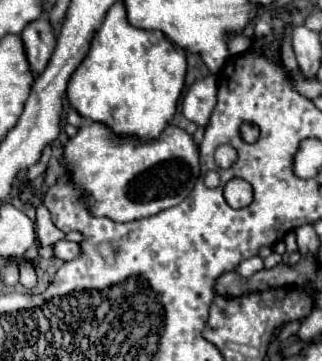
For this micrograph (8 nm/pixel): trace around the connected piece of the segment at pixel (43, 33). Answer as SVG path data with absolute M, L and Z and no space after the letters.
M38 18L30 22L20 34L26 50L26 58L34 76L40 76L50 62L50 56L56 46L56 38L52 34L52 26L46 18Z

